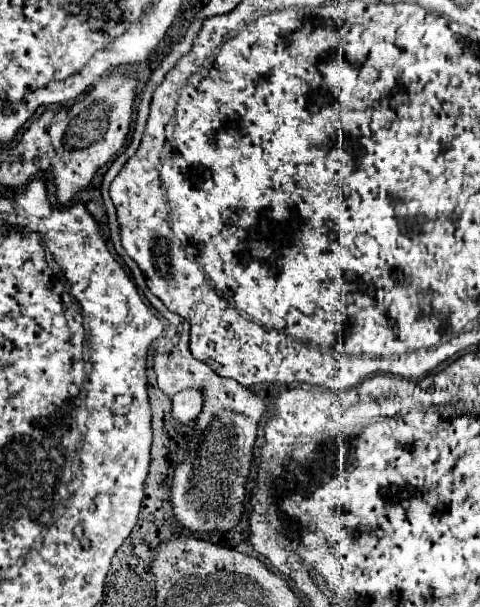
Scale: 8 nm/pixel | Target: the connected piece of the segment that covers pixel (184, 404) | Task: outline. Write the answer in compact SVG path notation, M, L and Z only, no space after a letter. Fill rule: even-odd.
M186 389L172 397L172 417L180 423L188 423L198 417L204 403L204 395L198 389Z

